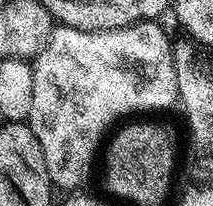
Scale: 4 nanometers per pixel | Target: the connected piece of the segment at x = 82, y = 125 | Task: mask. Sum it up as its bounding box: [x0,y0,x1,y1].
[26,20,179,189]

